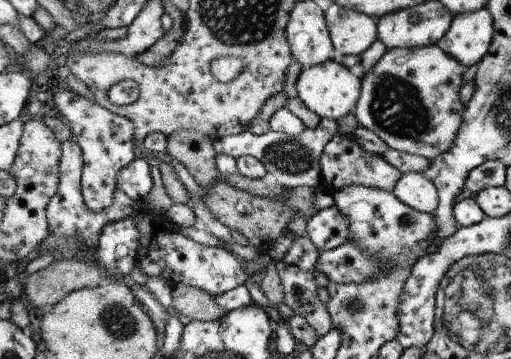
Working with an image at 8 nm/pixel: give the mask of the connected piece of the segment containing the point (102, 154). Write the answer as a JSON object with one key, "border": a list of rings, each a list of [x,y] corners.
{"border":[[[53,74],[50,91],[45,98],[72,129],[73,138],[83,154],[81,191],[88,210],[102,212],[113,205],[118,171],[134,160],[134,123],[125,116],[110,112],[98,103],[76,94]]]}

